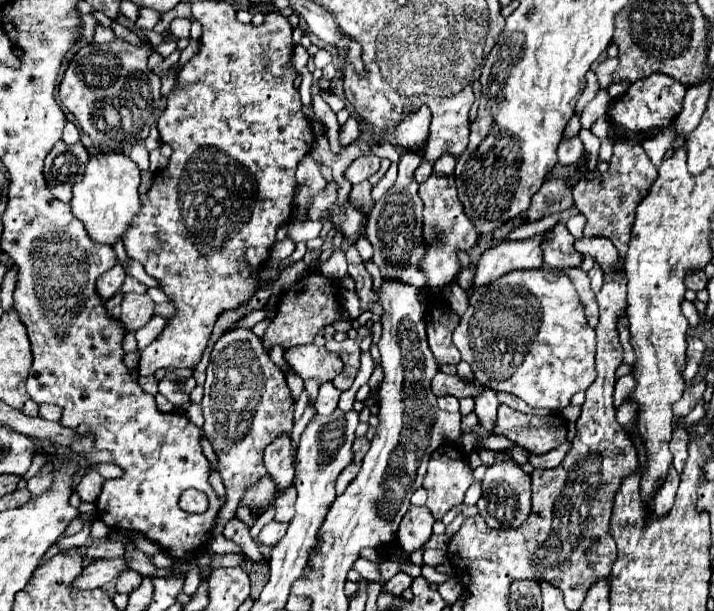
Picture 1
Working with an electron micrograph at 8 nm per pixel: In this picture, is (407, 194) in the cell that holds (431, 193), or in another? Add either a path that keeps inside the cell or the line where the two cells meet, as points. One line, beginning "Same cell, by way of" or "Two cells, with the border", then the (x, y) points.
Two cells, with the border (419, 185), (418, 195), (422, 198), (424, 206), (425, 238), (429, 244), (426, 258), (421, 262), (422, 271), (425, 271), (425, 273)

